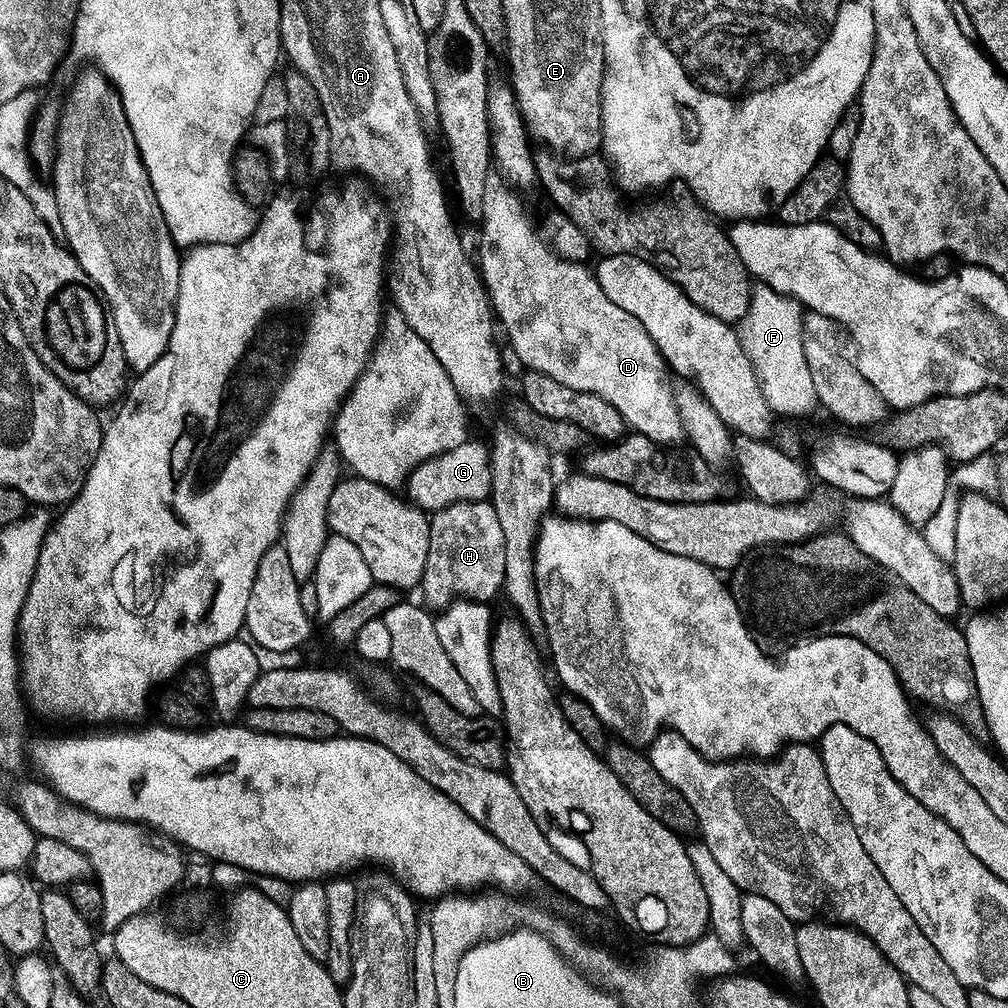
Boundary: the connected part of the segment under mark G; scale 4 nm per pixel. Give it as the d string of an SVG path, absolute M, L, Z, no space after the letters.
M470 438L455 450L422 461L404 485L404 494L409 503L424 512L437 512L458 501L487 501L491 491L490 448L486 442L484 444L476 438Z

